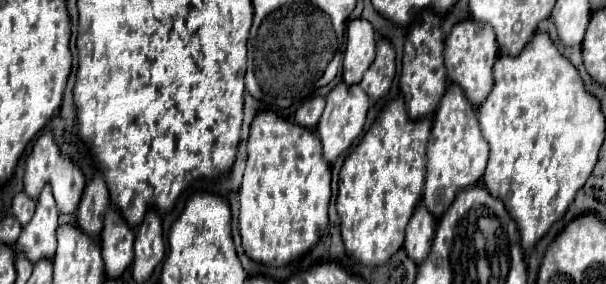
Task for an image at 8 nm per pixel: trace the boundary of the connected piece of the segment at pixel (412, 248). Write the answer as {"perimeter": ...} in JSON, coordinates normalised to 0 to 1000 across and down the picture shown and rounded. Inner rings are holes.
{"perimeter":[[[693,718],[670,796],[670,845],[667,845],[667,880],[673,887],[673,901],[680,901],[680,915],[686,915],[686,930],[696,930],[700,901],[706,901],[716,810],[719,775],[700,732],[700,718]]]}

